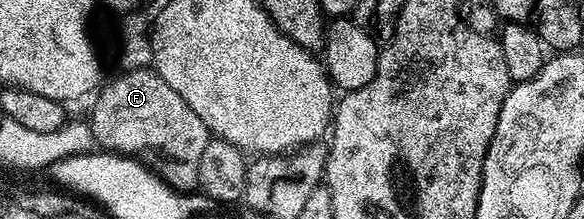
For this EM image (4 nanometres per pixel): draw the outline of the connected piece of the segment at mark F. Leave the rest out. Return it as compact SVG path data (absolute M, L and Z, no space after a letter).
M130 68L122 73L126 74L107 81L93 99L94 111L88 121L95 143L103 151L125 155L149 167L173 190L197 191L200 155L212 137L204 120L153 68Z

